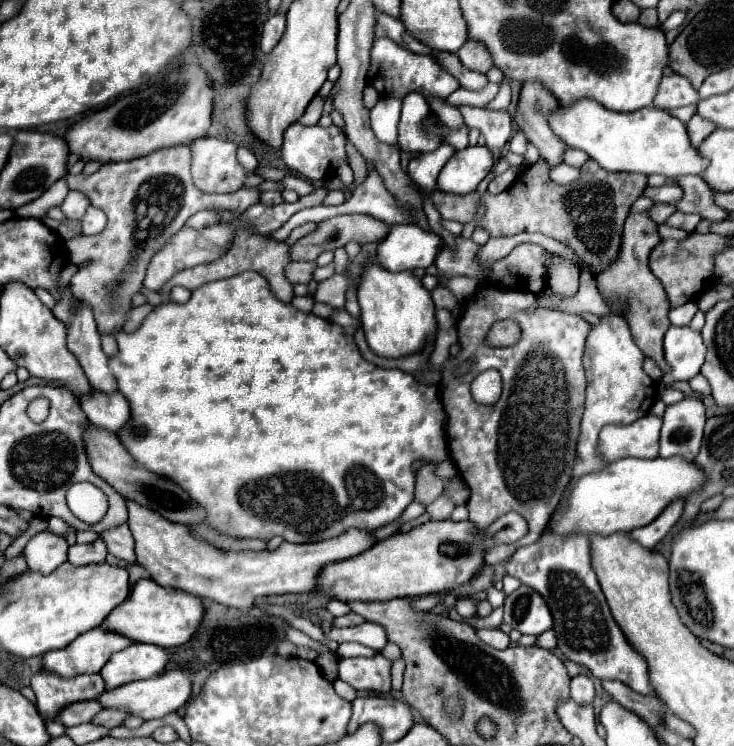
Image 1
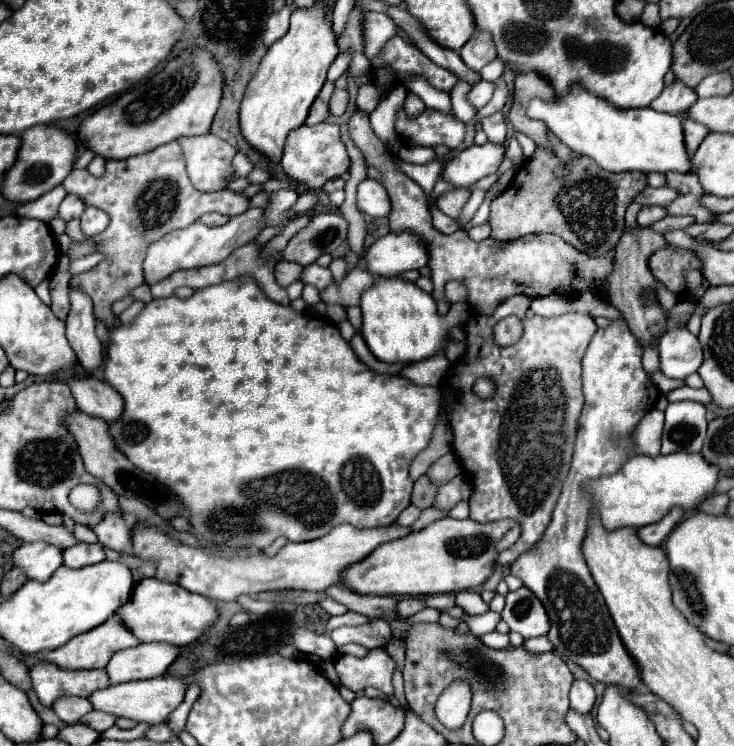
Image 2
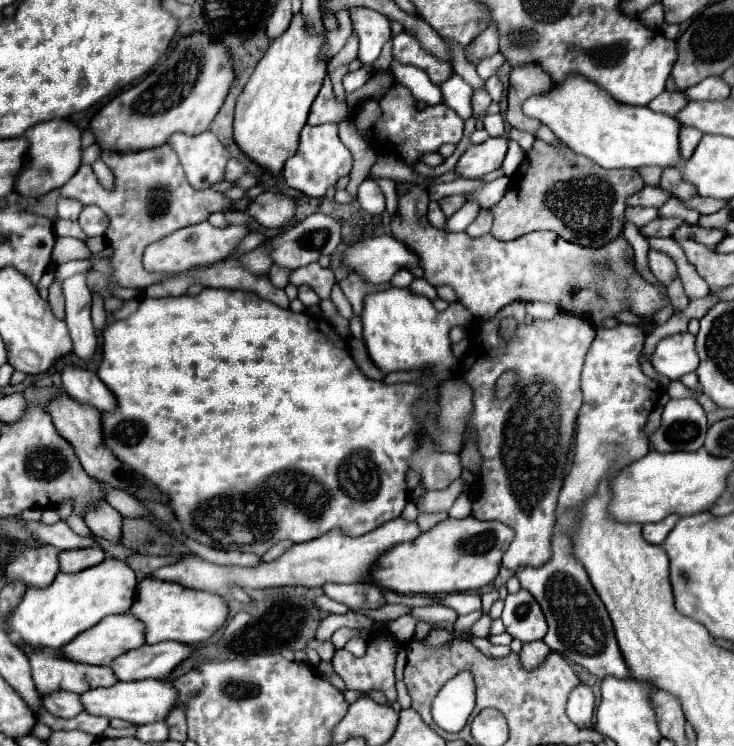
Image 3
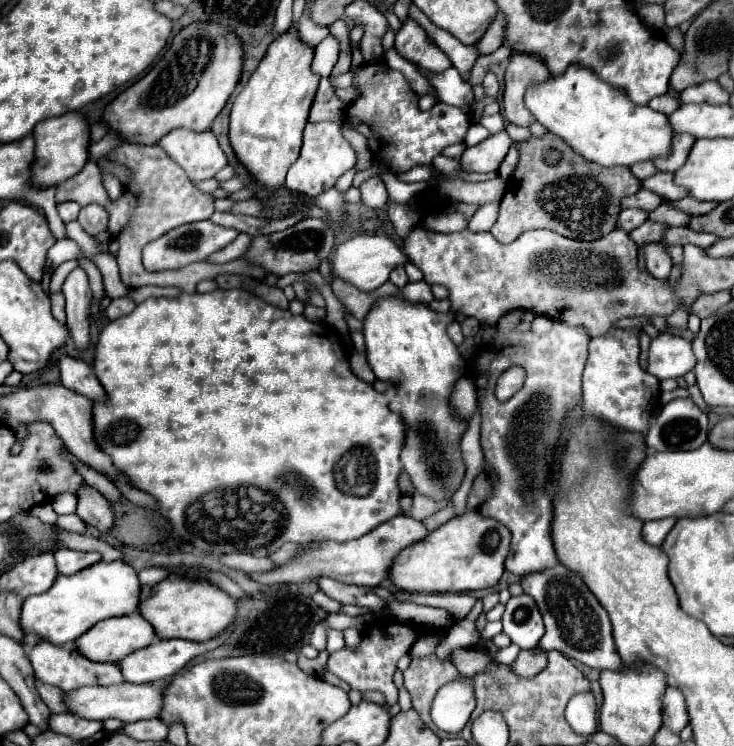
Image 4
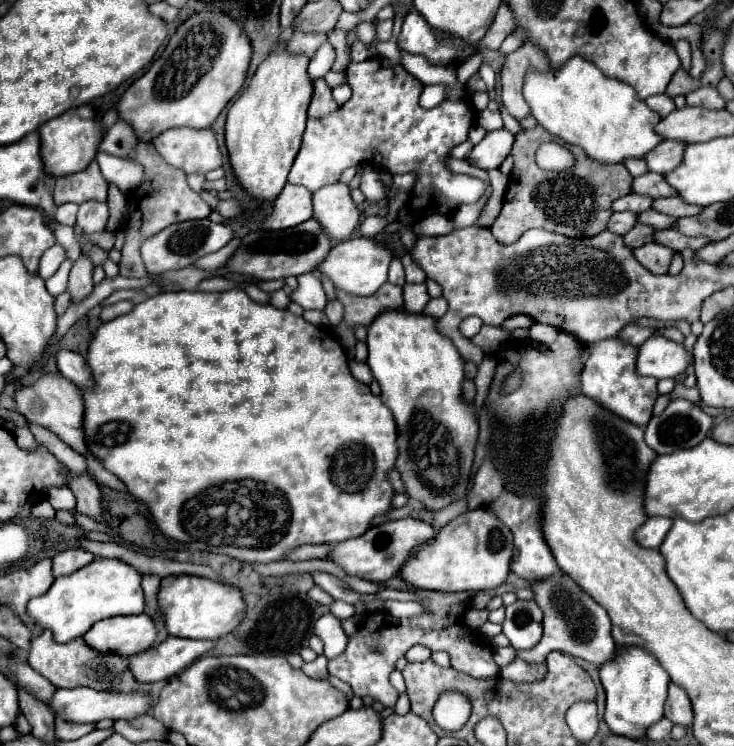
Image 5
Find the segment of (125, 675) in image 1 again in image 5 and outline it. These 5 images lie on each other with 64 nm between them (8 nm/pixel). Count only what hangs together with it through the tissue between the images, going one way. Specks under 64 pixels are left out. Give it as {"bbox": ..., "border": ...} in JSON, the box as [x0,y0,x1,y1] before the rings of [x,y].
{"bbox":[128,636,214,684],"border":[[[168,636],[158,646],[152,646],[140,654],[130,656],[128,666],[138,684],[168,680],[180,674],[196,658],[214,648],[212,640],[188,640]]]}

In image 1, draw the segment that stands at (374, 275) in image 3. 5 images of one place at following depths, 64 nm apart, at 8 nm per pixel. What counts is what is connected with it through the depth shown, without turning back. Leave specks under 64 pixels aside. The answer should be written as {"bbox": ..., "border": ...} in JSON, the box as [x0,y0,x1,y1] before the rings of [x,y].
{"bbox":[376,224,444,272],"border":[[[416,224],[392,226],[390,234],[378,244],[376,258],[390,272],[428,268],[434,264],[442,246],[444,242],[438,234],[422,230]]]}

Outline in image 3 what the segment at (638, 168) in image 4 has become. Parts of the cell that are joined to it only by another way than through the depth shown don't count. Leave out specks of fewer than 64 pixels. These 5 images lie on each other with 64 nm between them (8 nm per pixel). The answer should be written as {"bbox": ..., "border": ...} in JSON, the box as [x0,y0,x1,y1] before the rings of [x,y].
{"bbox":[638,168,662,186],"border":[[[640,168],[638,172],[644,176],[644,182],[648,186],[658,186],[660,184],[660,178],[662,178],[662,170],[660,168]]]}

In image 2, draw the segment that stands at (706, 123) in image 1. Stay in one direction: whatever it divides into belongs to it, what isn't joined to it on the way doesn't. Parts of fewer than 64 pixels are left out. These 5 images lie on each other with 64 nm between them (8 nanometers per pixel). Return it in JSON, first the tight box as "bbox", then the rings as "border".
{"bbox":[684,118,710,154],"border":[[[690,118],[684,120],[684,138],[686,138],[686,148],[690,154],[696,152],[696,148],[700,146],[700,142],[710,134],[710,130],[700,124],[700,122],[694,122]]]}

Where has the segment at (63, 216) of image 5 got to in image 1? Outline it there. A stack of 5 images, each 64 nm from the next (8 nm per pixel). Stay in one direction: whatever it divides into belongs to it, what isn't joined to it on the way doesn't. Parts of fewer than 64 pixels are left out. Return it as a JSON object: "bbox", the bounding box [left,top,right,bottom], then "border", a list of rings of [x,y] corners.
{"bbox":[60,190,90,218],"border":[[[70,190],[60,208],[62,208],[62,212],[64,212],[68,218],[82,218],[82,216],[86,214],[88,206],[90,206],[90,200],[88,200],[88,196],[86,196],[84,192],[80,192],[80,190]]]}

